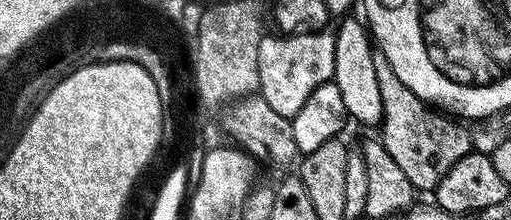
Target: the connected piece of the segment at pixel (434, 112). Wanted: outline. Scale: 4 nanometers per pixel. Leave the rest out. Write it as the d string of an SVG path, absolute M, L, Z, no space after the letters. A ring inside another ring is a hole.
M375 52L373 67L377 71L377 87L381 87L381 140L385 151L389 151L397 167L401 167L401 172L409 178L409 183L416 191L433 191L437 183L445 179L449 167L473 151L469 128L454 116L413 95L413 91L409 91L409 87L397 79L397 71L389 67L389 59L385 59L383 53Z

